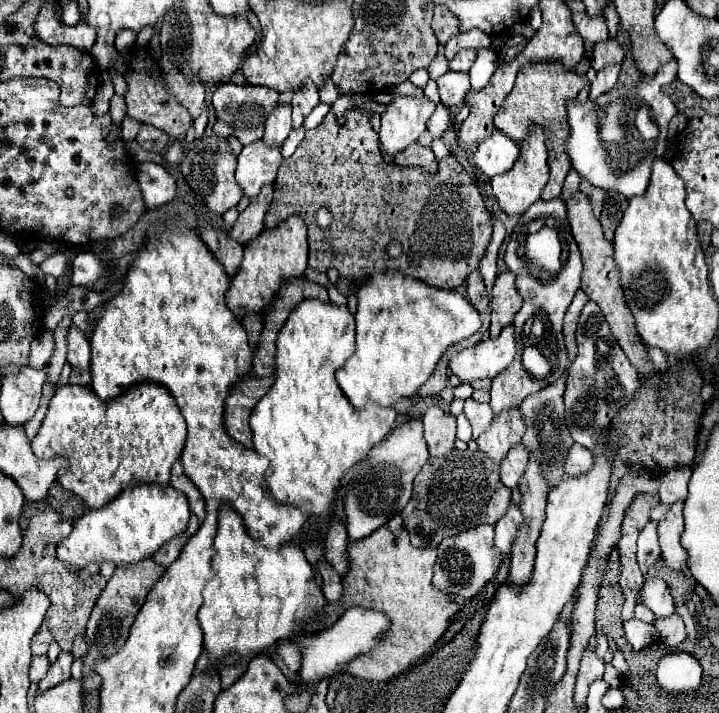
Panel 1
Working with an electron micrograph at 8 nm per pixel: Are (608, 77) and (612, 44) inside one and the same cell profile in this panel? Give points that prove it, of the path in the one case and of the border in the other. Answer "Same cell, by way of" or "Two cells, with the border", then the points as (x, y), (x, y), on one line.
Two cells, with the border (597, 72), (600, 71), (600, 69), (603, 69), (604, 67), (609, 67), (610, 65), (616, 63), (621, 64)

